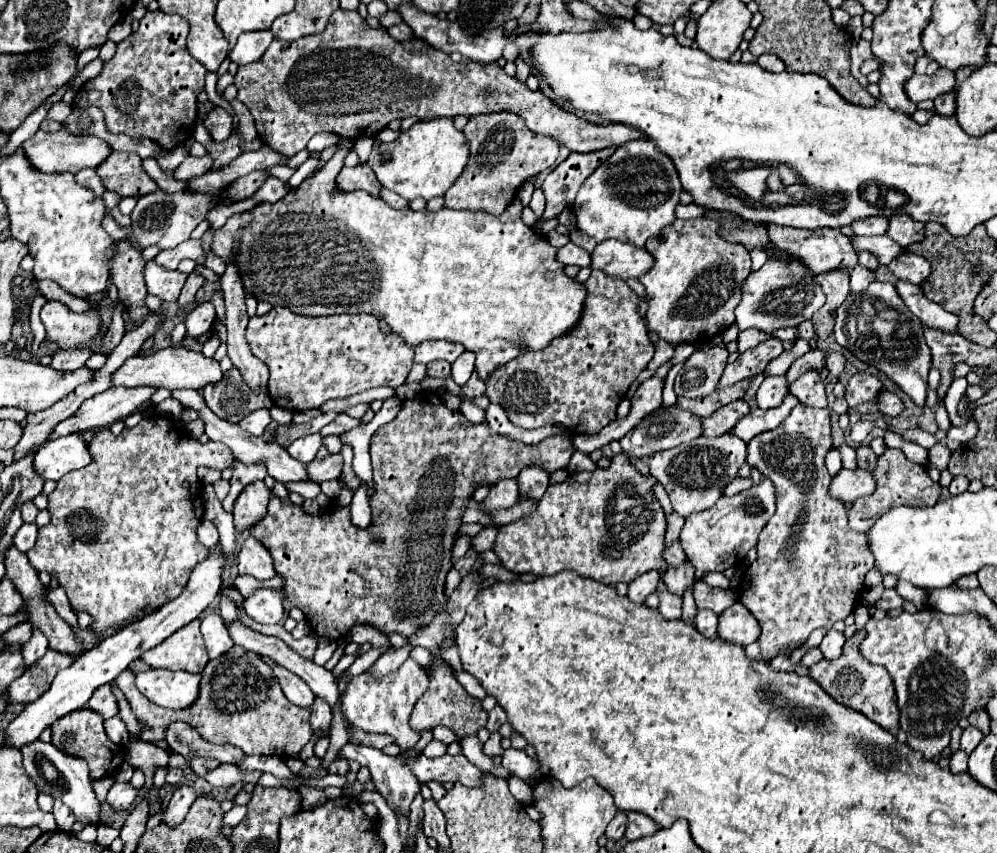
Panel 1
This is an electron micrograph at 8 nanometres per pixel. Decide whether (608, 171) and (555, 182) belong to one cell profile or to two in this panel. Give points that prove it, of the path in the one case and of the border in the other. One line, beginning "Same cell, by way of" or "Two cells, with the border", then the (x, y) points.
Two cells, with the border (571, 208), (575, 203), (583, 182), (613, 155), (616, 148)

